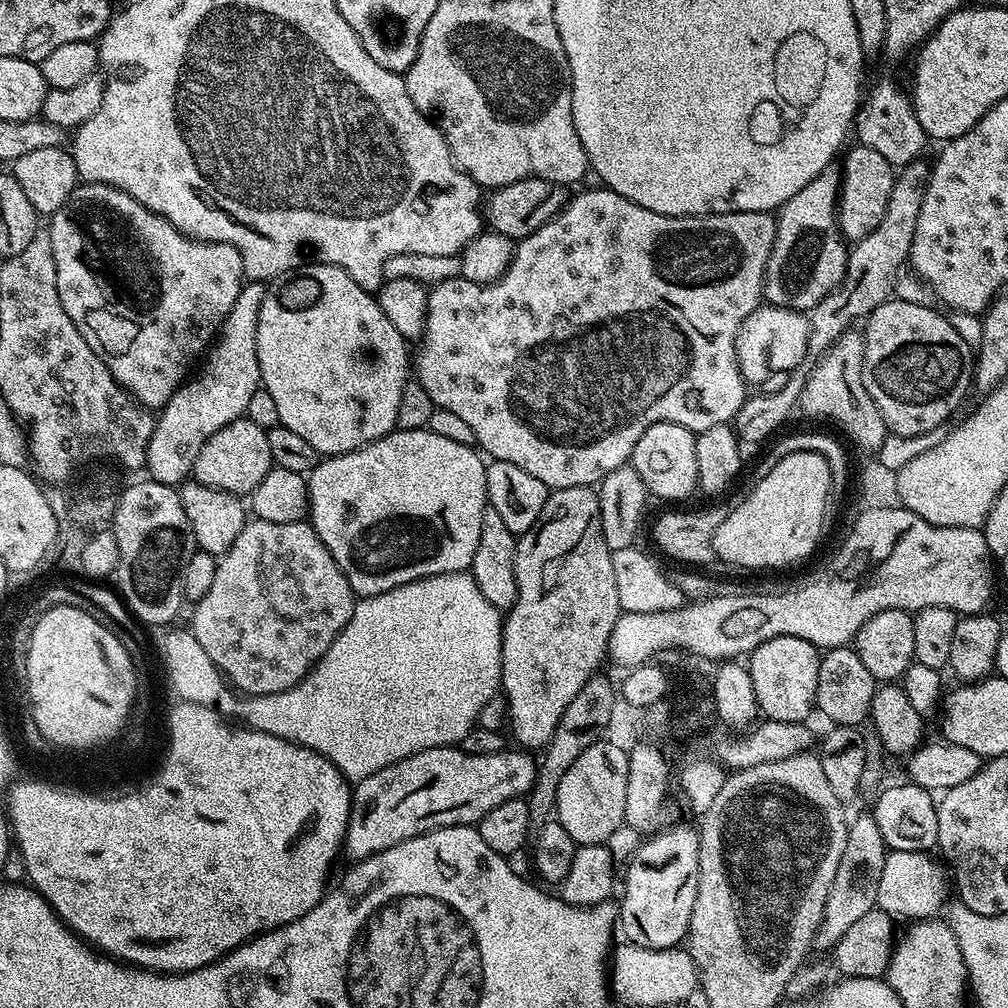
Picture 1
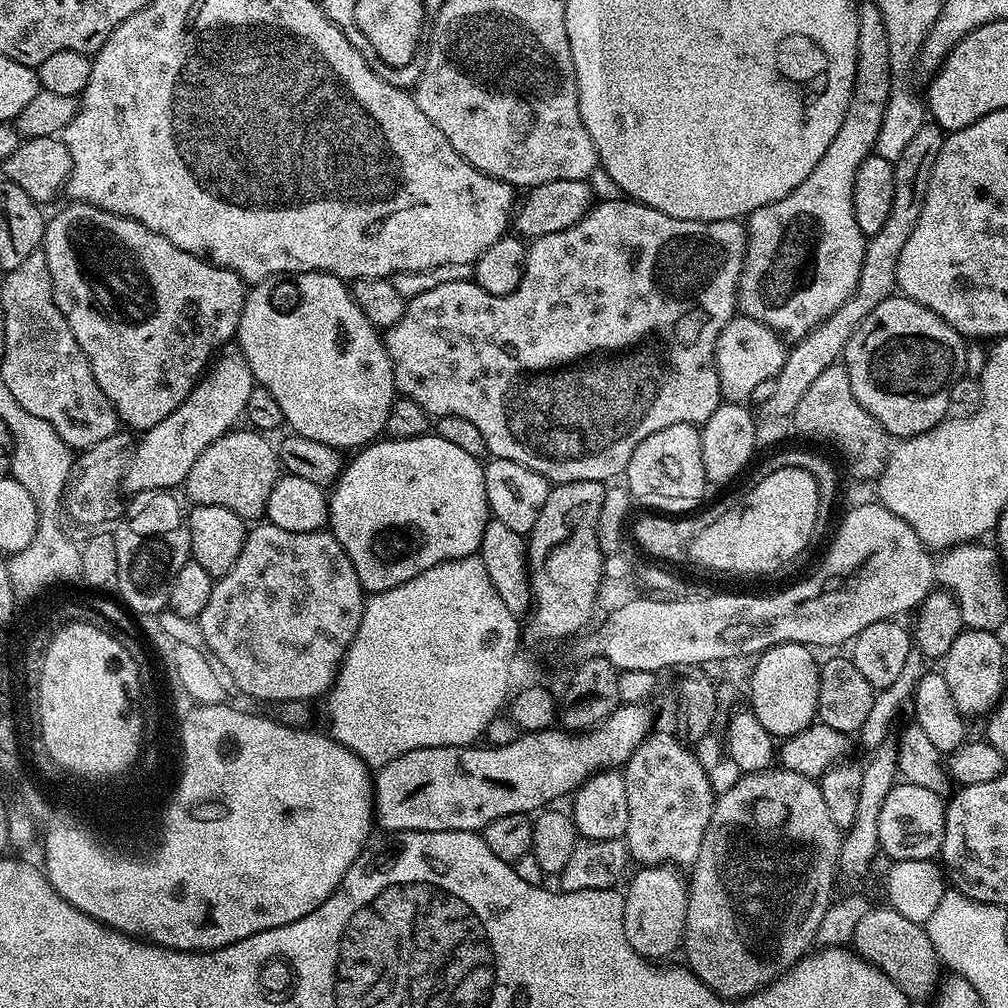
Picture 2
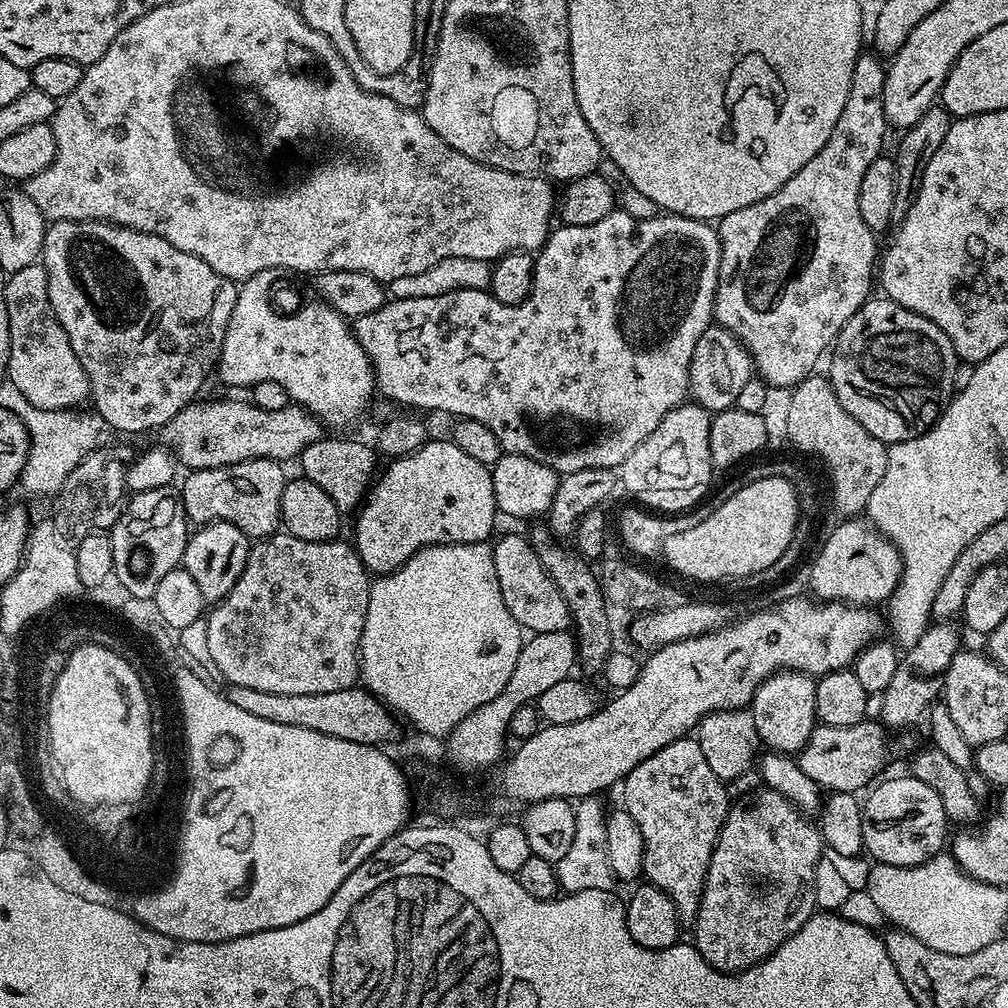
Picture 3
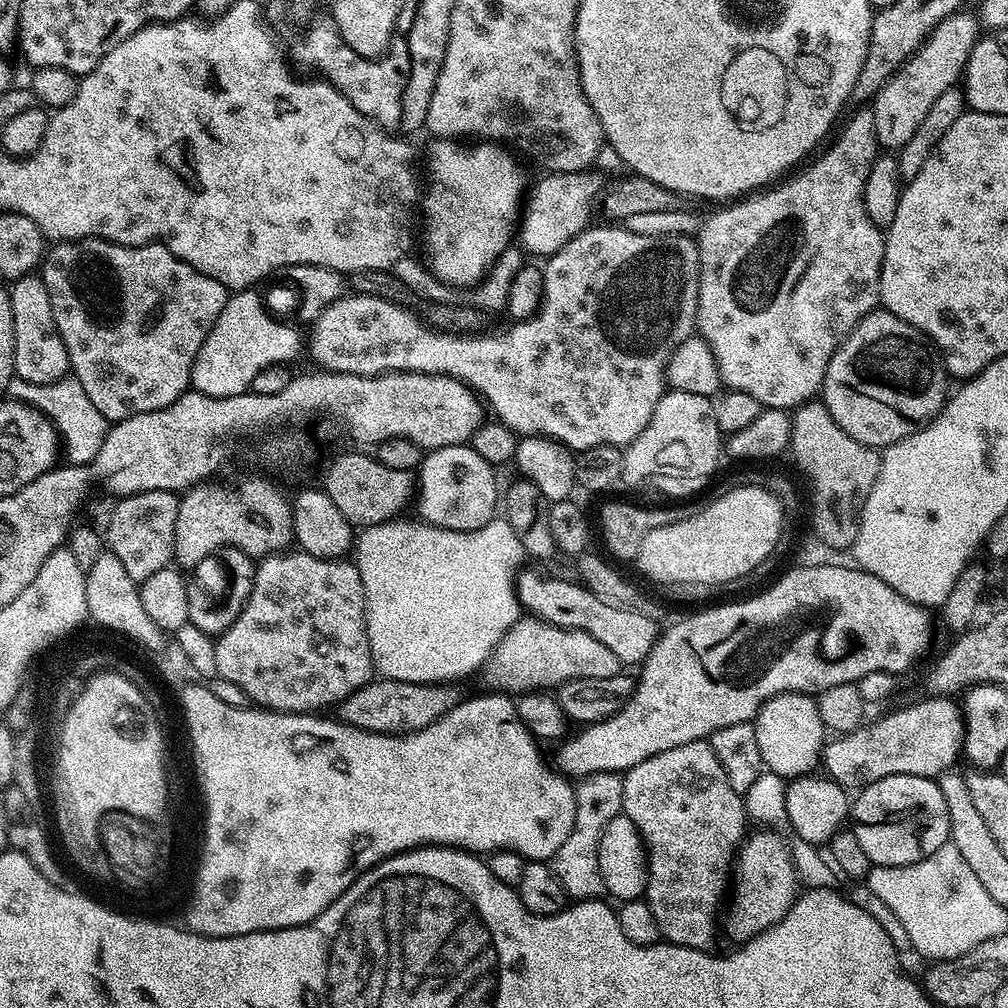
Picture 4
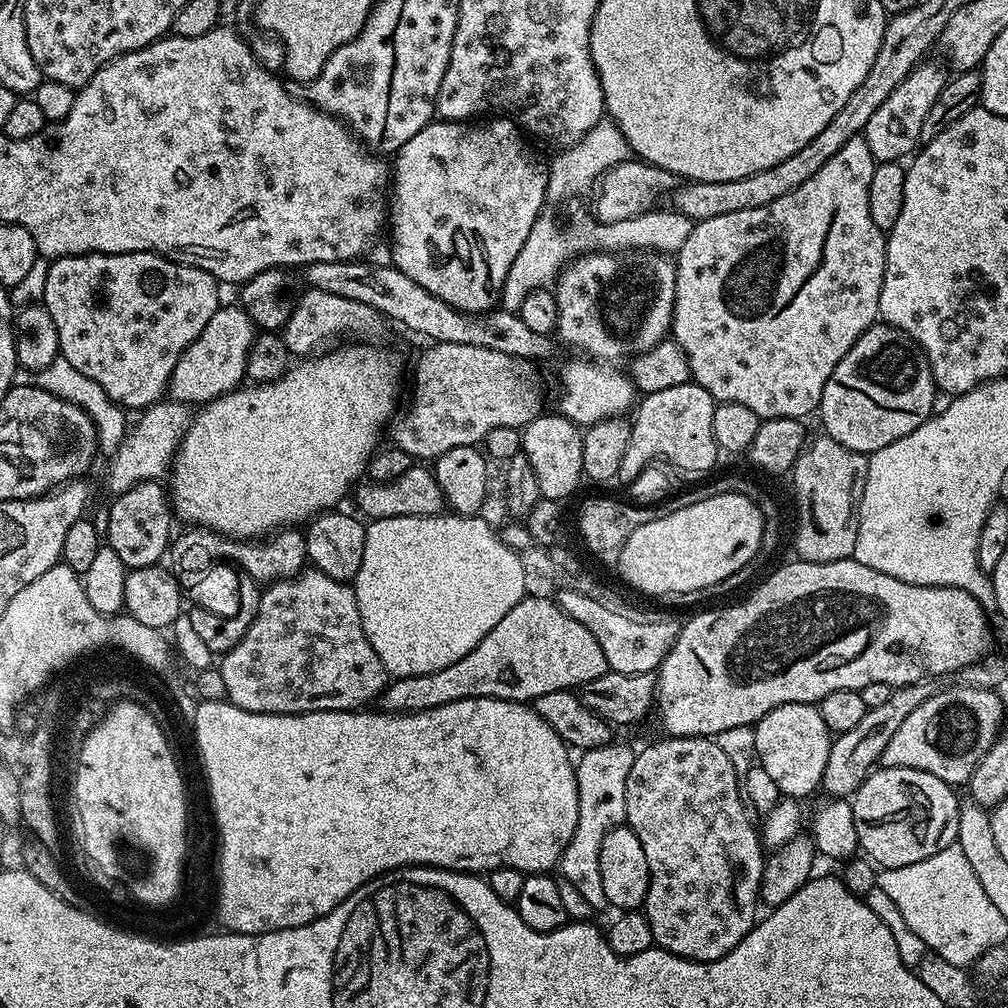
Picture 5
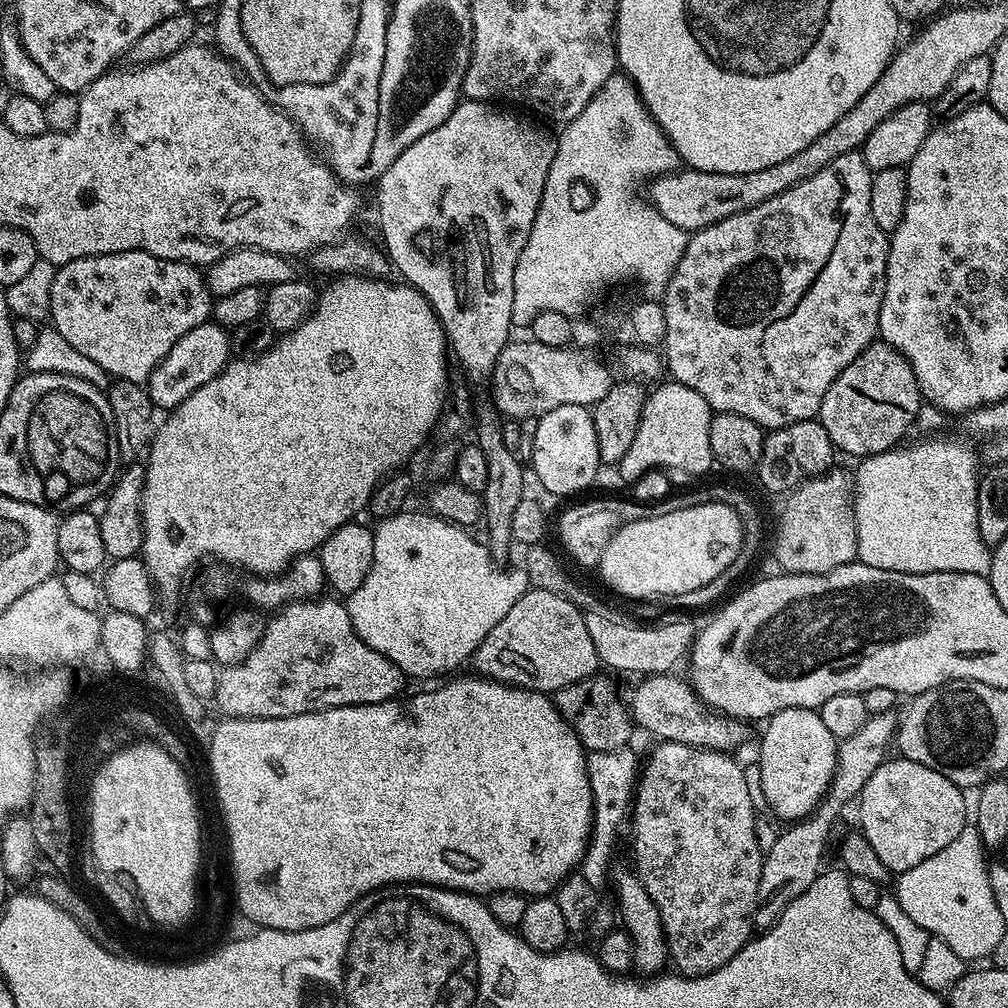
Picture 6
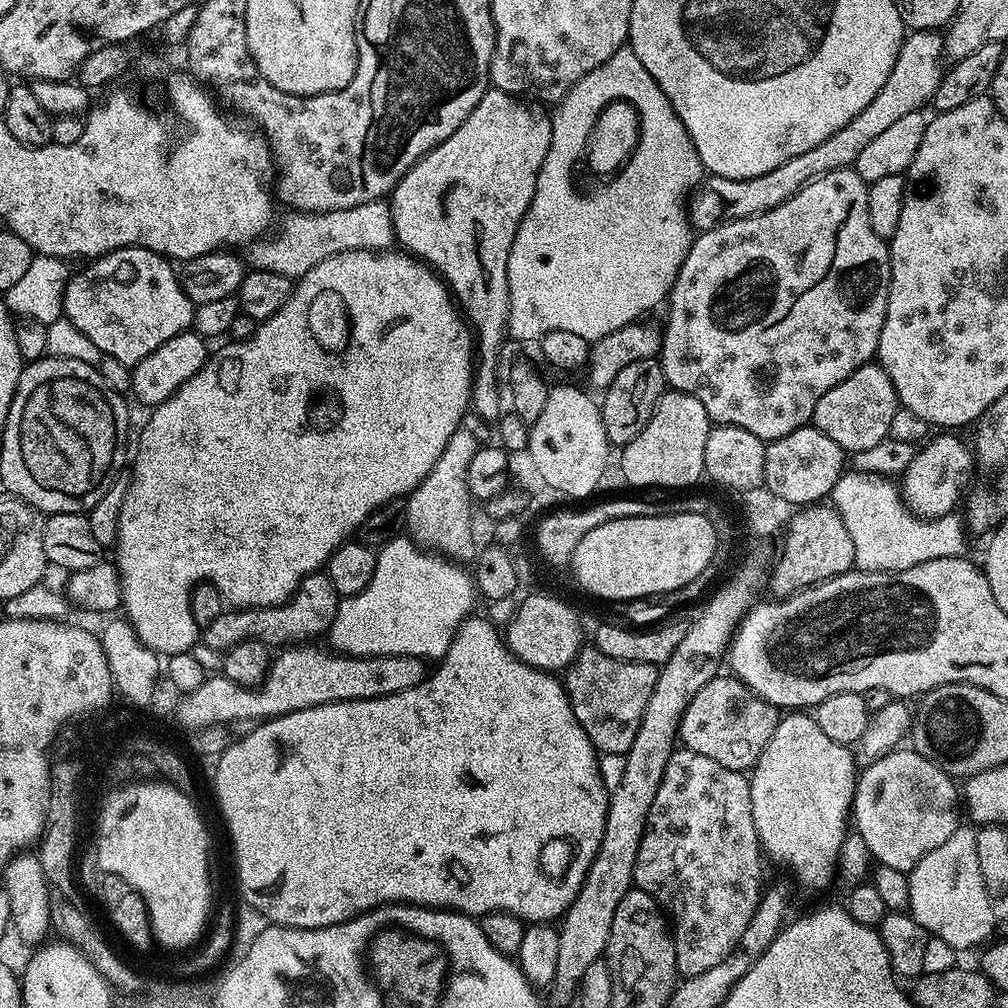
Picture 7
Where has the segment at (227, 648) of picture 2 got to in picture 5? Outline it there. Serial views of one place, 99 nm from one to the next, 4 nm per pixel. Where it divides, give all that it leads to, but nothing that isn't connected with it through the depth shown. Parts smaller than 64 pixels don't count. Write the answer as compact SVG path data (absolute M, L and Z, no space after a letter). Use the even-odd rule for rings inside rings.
M305 570L288 580L277 580L260 593L256 620L234 650L223 653L218 667L226 682L228 703L247 712L295 716L302 712L351 712L377 699L390 683L374 646L362 630L362 618L351 583L335 580L315 570Z

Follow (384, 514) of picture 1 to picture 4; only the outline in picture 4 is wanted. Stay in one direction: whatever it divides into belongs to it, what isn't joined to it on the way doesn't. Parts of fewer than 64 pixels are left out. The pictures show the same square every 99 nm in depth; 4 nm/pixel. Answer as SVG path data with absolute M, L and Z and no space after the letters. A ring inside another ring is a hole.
M468 444L431 449L421 459L418 469L418 487L414 492L415 515L423 523L446 530L473 532L486 526L498 512L496 472L493 464L474 454Z

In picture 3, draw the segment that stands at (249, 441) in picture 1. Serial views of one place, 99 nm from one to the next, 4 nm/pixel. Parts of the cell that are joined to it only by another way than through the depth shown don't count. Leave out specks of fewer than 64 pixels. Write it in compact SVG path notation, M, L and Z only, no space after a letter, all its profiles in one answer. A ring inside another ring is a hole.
M254 458L210 470L192 470L184 480L184 513L193 525L225 520L238 526L249 538L271 536L281 527L282 490L286 483L285 465L279 460Z

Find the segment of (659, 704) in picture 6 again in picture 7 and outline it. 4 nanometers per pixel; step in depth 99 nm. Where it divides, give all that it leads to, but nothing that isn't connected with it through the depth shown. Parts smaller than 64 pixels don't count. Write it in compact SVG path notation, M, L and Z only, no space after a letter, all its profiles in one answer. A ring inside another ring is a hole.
M718 674L706 682L706 686L694 694L690 706L686 706L680 719L678 740L691 752L714 758L718 766L747 773L758 762L780 718L781 713L773 704L756 696L741 680L731 674Z

